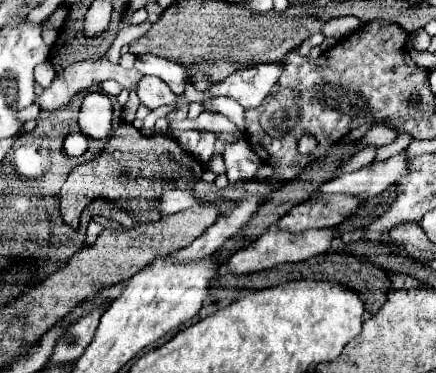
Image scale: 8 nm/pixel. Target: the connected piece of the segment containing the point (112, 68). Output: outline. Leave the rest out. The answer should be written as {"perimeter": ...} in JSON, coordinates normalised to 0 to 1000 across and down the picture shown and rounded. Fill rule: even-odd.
{"perimeter":[[[239,153],[220,158],[220,164],[183,164],[183,169],[165,169],[147,185],[142,201],[133,201],[119,223],[115,239],[103,239],[92,255],[92,287],[101,298],[128,298],[138,287],[147,287],[174,249],[206,239],[216,228],[229,228],[243,212],[261,212],[271,217],[284,239],[312,239],[317,217],[330,201],[312,185],[280,185],[271,169],[252,169]]]}

